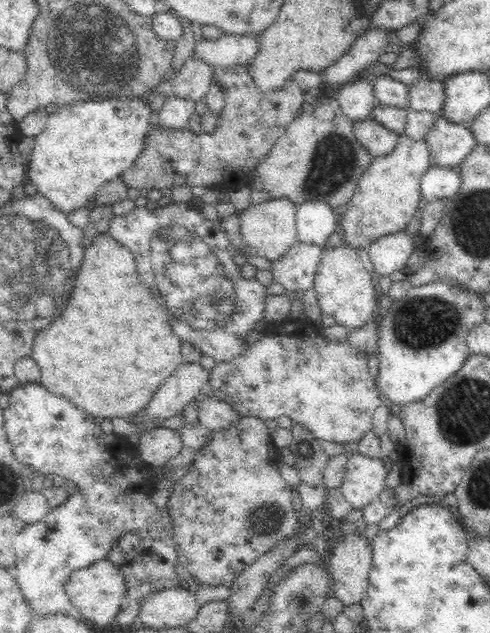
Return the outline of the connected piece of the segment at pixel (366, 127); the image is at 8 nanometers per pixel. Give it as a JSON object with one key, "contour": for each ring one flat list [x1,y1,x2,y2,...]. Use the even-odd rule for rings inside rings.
{"contour":[[369,117,364,121,355,121,352,126,360,144,374,157,389,154,399,137,399,134]]}

